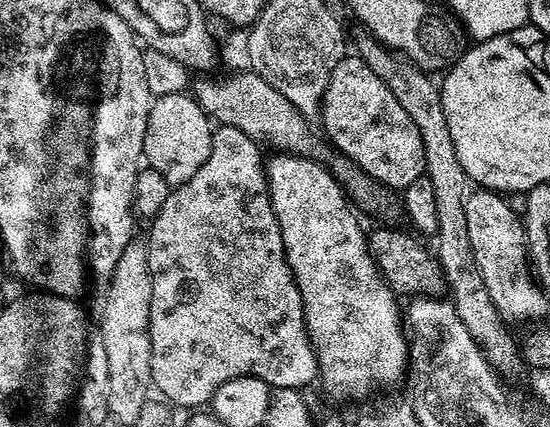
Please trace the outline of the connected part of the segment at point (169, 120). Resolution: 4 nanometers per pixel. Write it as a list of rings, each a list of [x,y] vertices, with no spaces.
[[[185,91],[153,97],[148,114],[148,130],[144,134],[142,155],[149,167],[160,170],[171,186],[188,182],[208,162],[212,150],[212,120],[194,97]]]

